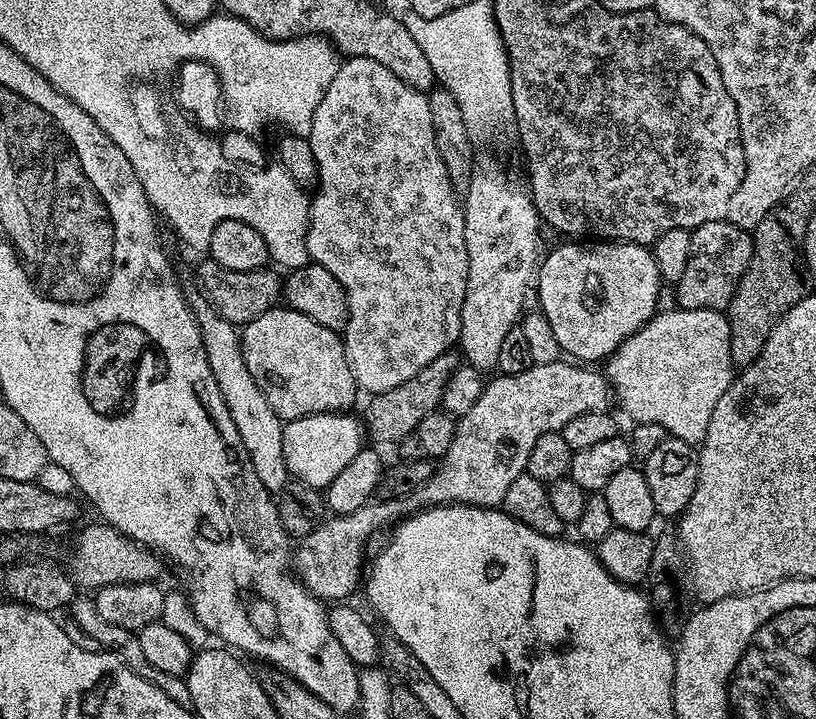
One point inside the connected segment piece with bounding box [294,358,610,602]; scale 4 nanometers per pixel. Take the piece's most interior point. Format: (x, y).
(491, 446)

